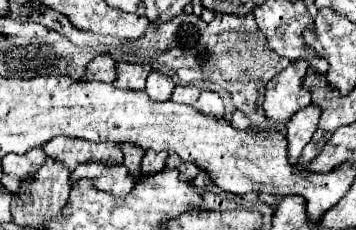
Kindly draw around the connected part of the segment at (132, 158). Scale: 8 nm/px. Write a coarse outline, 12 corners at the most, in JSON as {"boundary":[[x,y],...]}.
{"boundary":[[124,143],[124,165],[130,175],[140,177],[144,153],[136,145]]}

